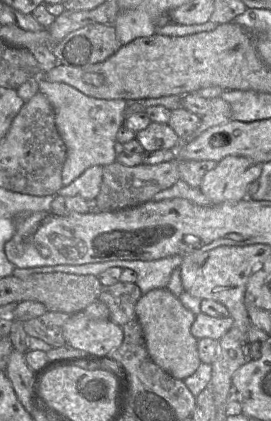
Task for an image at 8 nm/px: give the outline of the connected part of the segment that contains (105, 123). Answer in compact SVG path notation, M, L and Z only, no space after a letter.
M44 79L39 80L39 93L44 94L52 105L57 130L66 146L66 160L62 169L63 187L89 167L106 166L116 161L116 136L124 125L126 100L96 99L65 83L48 82Z

